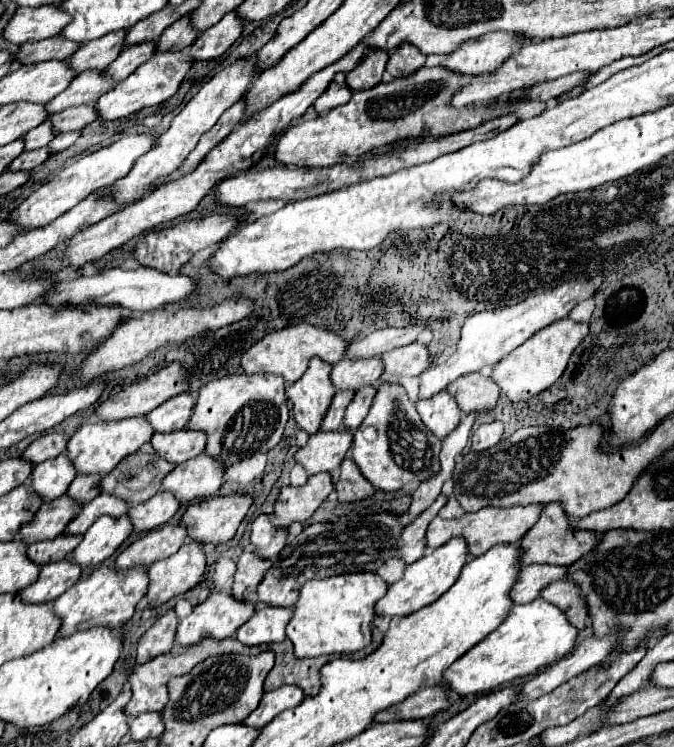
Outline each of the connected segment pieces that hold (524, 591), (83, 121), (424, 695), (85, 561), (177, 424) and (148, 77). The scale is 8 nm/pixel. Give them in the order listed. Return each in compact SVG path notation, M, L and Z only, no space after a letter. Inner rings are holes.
M529 565L521 569L521 575L517 577L517 583L513 585L513 591L509 597L513 603L531 603L533 599L539 597L541 587L565 579L567 571L565 567L555 567L555 565Z
M93 103L81 105L81 107L67 107L65 111L59 111L57 115L51 115L51 123L55 131L75 131L83 129L85 125L93 123L97 119L97 111L93 111Z
M433 685L433 687L425 687L419 689L417 693L409 695L407 699L403 699L401 703L395 703L393 707L387 707L385 711L379 711L373 719L375 723L385 723L385 721L413 721L413 719L427 719L431 715L435 715L441 709L447 709L449 701L447 701L447 691L441 685Z
M129 515L99 517L85 533L79 547L71 553L73 563L81 563L81 567L93 567L109 559L119 545L133 533L133 523L129 523Z
M181 393L177 397L171 397L157 409L153 409L147 415L147 419L151 421L155 431L163 431L163 433L177 431L187 427L193 407L195 407L195 397L191 393Z
M165 51L155 55L153 59L149 59L147 63L143 63L141 67L137 67L125 81L117 83L117 87L109 93L105 93L99 101L97 101L97 109L99 109L99 119L103 121L113 121L113 119L123 119L129 117L131 113L143 109L143 107L153 107L153 105L161 105L165 103L169 97L173 97L179 89L179 85L183 83L185 75L189 73L189 69L193 67L193 57L189 55L189 51Z

